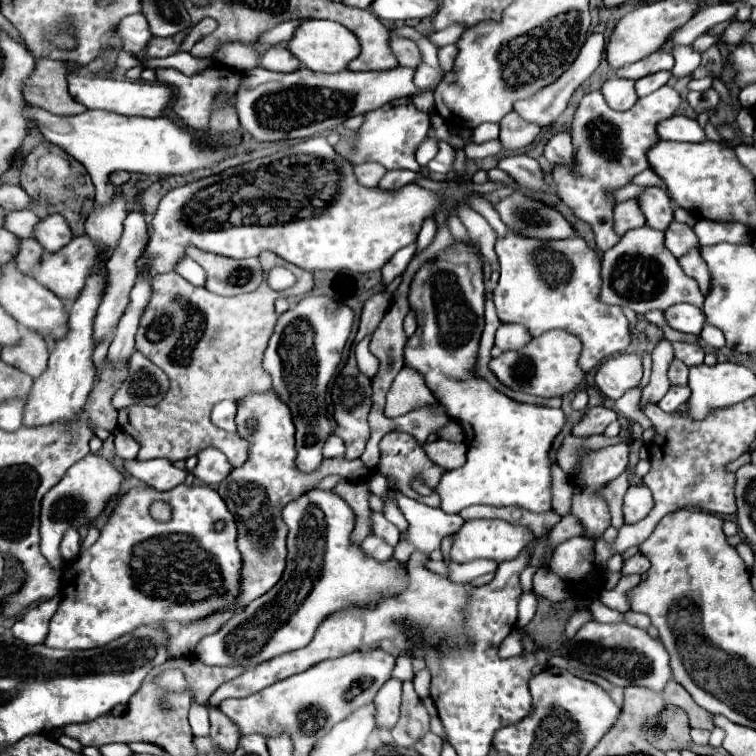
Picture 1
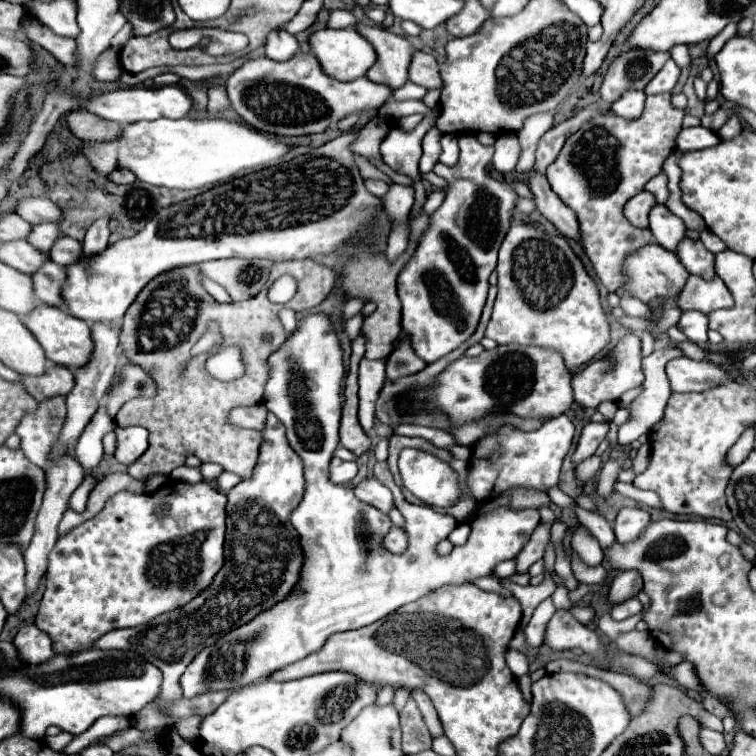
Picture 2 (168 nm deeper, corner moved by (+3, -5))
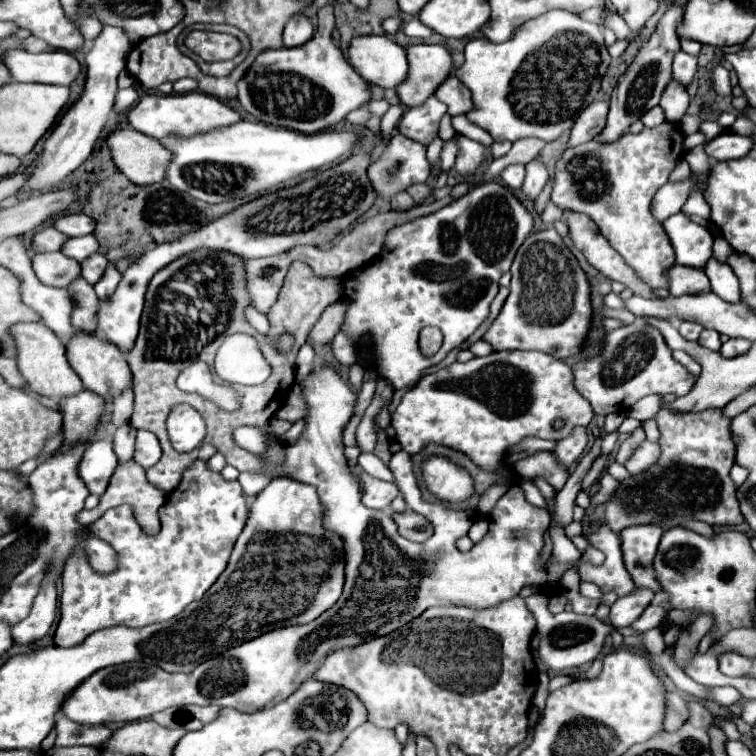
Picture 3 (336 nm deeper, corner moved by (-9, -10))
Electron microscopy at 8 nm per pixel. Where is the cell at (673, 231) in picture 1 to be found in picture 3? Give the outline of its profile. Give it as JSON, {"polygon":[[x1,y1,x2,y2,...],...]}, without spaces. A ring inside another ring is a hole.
{"polygon":[[712,258,712,262,708,262,708,266,704,266,704,272,710,278,710,286,712,286,714,294,724,298,726,302,740,300,738,278,726,262,718,262,716,258]]}

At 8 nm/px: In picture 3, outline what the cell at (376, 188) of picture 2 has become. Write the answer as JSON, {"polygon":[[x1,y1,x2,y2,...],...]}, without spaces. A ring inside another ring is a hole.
{"polygon":[[400,192,400,194,392,196,392,208,394,210,408,210,412,206,414,206,414,200,410,198,408,192]]}

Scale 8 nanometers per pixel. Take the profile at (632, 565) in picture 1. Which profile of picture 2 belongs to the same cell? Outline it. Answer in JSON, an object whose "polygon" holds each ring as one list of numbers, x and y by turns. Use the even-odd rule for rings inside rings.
{"polygon":[[620,571,614,581,610,583,610,591,606,595,606,601,610,607,620,605,632,597,636,597,642,591,642,577,638,571]]}

